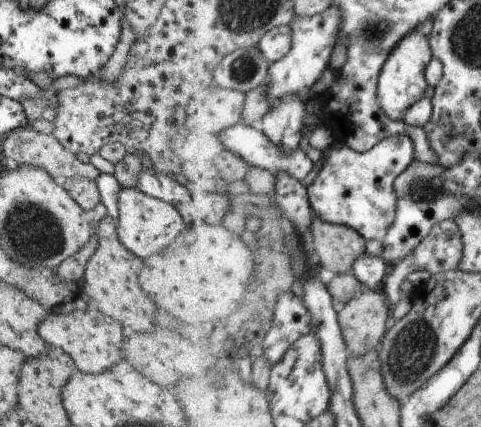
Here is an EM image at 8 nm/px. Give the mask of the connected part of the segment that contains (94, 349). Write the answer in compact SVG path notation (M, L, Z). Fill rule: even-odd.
M76 309L69 313L47 313L37 326L37 334L47 347L55 347L67 354L74 363L75 370L81 373L101 374L121 358L121 328L113 318L99 311Z

